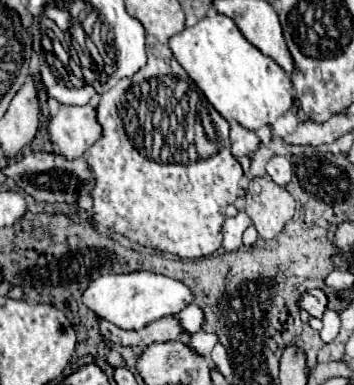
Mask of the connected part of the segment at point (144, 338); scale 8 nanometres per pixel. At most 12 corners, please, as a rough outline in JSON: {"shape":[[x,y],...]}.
{"shape":[[163,317],[139,331],[99,321],[99,333],[117,343],[147,347],[179,339],[175,317]]}

